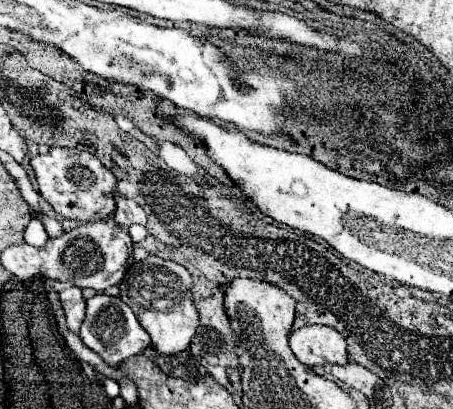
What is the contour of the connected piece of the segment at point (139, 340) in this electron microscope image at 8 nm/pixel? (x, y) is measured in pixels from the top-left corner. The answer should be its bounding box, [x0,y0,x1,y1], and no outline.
[81,293,151,367]

